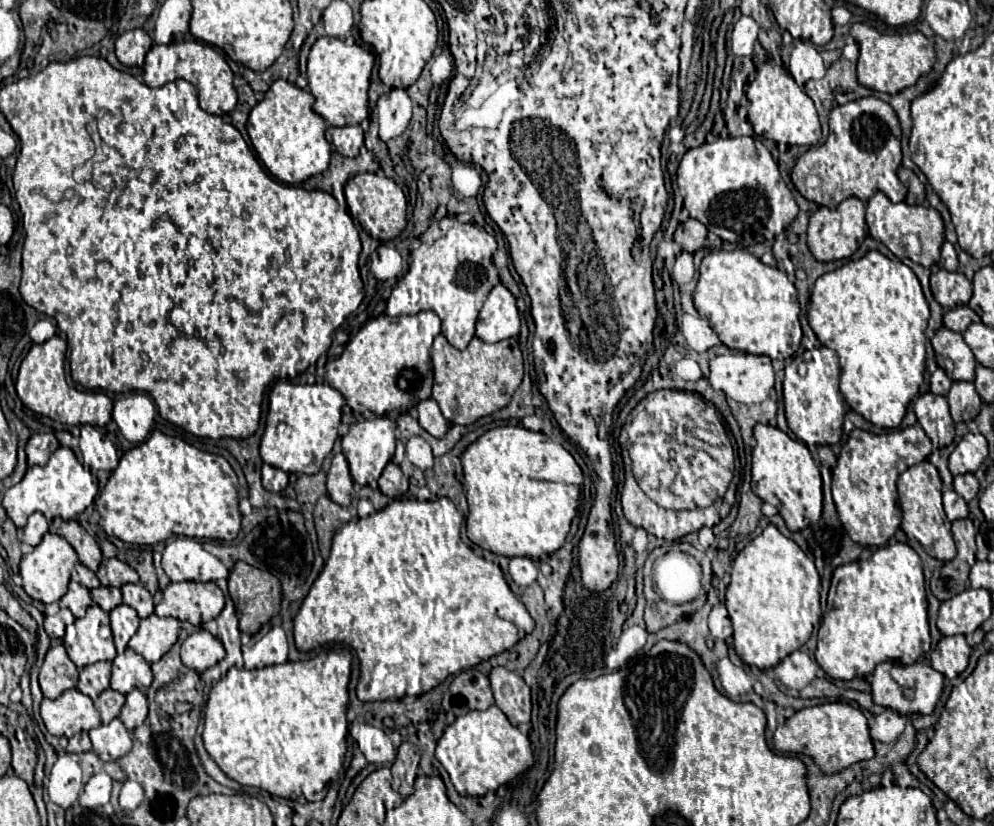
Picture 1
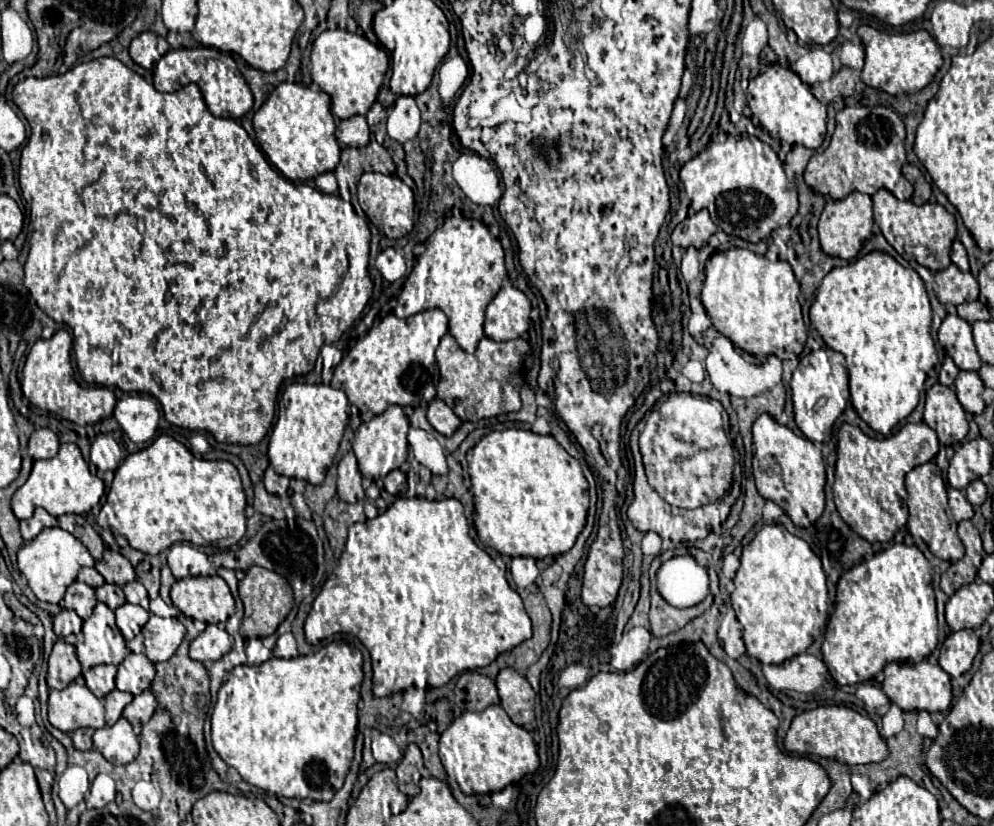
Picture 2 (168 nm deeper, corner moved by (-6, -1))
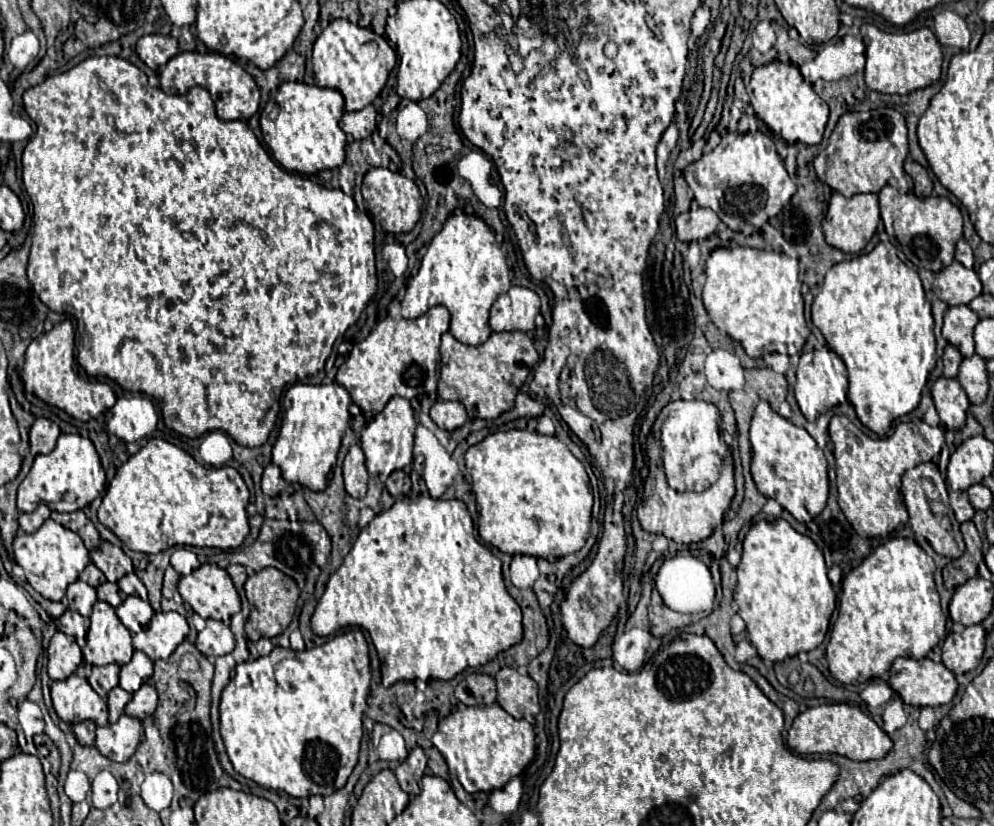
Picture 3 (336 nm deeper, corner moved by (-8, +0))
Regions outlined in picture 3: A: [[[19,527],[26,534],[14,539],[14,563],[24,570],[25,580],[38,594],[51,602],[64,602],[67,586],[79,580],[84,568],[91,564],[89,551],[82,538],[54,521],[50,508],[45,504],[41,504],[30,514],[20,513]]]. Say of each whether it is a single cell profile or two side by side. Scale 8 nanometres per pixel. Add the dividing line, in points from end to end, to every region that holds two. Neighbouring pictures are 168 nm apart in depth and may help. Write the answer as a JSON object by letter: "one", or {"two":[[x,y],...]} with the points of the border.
{"A":{"two":[[51,518],[46,519],[34,531],[26,533]]}}

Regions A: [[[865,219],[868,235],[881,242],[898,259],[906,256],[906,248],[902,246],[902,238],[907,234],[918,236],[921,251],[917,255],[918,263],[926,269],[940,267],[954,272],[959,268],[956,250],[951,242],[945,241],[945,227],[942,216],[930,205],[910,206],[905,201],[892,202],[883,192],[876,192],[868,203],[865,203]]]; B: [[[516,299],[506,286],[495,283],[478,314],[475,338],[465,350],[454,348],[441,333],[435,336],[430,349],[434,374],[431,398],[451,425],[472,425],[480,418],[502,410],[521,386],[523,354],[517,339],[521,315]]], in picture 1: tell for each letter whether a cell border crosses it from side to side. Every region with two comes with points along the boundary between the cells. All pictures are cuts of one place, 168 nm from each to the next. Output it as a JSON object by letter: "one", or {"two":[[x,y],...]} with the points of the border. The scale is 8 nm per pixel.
{"A":{"two":[[945,241],[941,245],[940,256],[936,266]]},"B":{"two":[[475,337],[479,337],[487,342],[500,341],[512,336],[516,337]]}}

